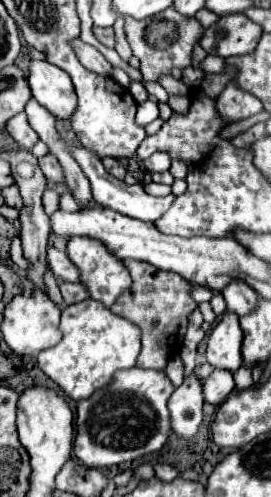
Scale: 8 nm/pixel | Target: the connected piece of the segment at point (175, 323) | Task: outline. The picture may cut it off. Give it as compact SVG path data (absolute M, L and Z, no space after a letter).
M124 260L124 266L132 276L132 286L118 298L118 302L112 306L112 312L130 320L142 330L142 352L136 366L166 370L168 360L182 348L188 330L188 316L198 308L198 304L190 296L190 284L176 272L164 272L148 262Z

